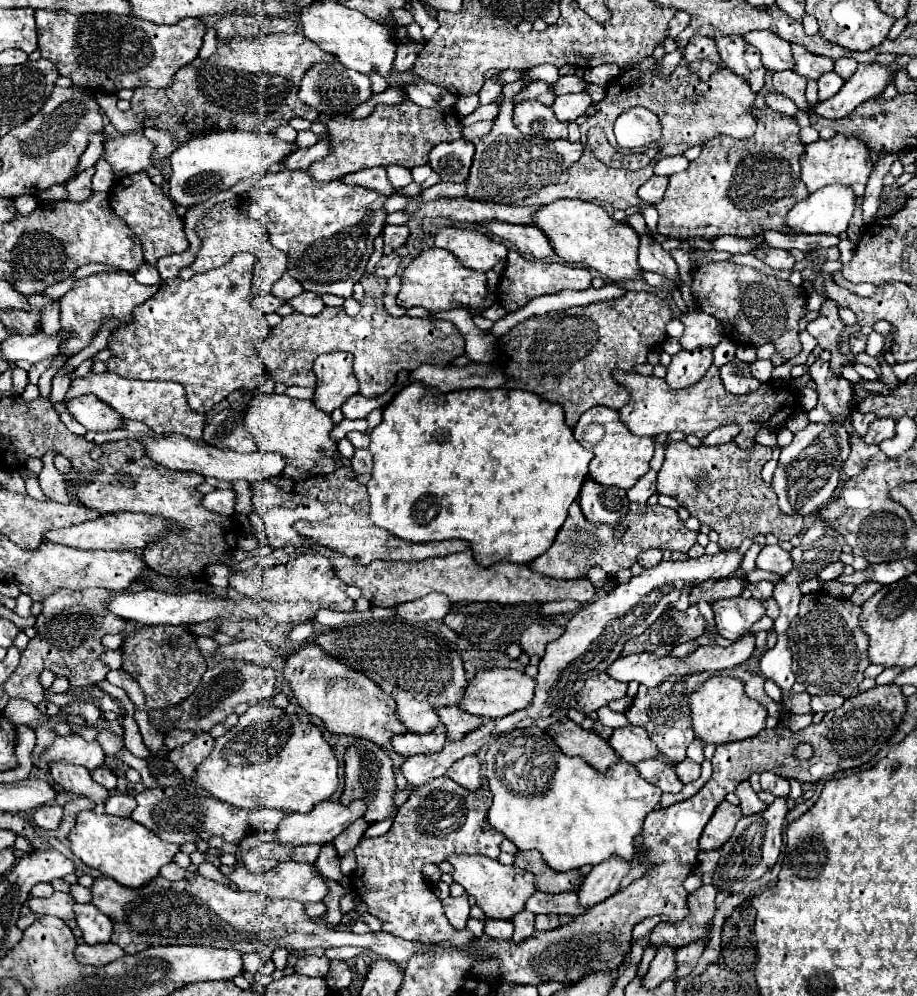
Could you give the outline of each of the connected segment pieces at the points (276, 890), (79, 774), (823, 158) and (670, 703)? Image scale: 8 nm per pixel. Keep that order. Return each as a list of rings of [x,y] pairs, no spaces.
[[[282,860],[276,868],[264,874],[268,898],[292,898],[296,902],[322,902],[328,894],[328,884],[310,862]]]
[[[68,760],[50,762],[50,774],[52,774],[52,780],[58,782],[64,790],[86,796],[86,798],[94,800],[96,804],[104,804],[106,798],[110,796],[110,792],[104,786],[100,786],[98,782],[92,780],[92,776],[86,768],[70,764]]]
[[[836,134],[832,140],[816,140],[808,144],[804,148],[800,168],[802,168],[802,180],[808,192],[816,192],[818,188],[824,188],[828,184],[846,184],[846,186],[852,186],[856,182],[866,184],[872,168],[870,148],[858,136]]]
[[[700,672],[694,676],[674,676],[666,680],[658,688],[640,688],[632,706],[626,710],[628,722],[642,726],[650,740],[658,746],[660,754],[670,758],[672,762],[680,762],[686,758],[686,748],[694,740],[694,730],[690,728],[690,696],[694,690],[698,690],[708,678],[712,678],[712,672]]]

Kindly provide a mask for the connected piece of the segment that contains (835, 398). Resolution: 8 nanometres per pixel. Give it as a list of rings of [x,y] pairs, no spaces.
[[[816,358],[816,362],[810,366],[810,376],[818,386],[816,390],[820,398],[816,408],[808,412],[809,421],[844,424],[840,420],[850,420],[856,412],[852,384],[842,376],[834,376],[828,368],[828,362],[820,358]]]

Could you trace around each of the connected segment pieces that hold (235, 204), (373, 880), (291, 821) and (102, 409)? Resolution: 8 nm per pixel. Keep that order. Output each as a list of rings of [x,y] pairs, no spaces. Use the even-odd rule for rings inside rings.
[[[232,198],[232,200],[226,200],[222,204],[216,204],[198,224],[196,232],[198,236],[202,238],[202,248],[198,250],[196,254],[196,260],[194,264],[186,266],[180,270],[180,278],[182,280],[190,280],[194,274],[200,274],[200,272],[206,272],[206,270],[212,270],[212,268],[218,268],[220,264],[226,264],[234,254],[238,252],[250,252],[256,262],[254,262],[254,280],[252,280],[252,292],[254,294],[270,294],[272,290],[272,284],[282,276],[286,274],[286,268],[288,268],[288,258],[286,258],[286,252],[274,248],[268,240],[268,232],[266,232],[266,226],[262,226],[258,220],[250,218],[248,214],[248,208],[250,208],[250,202],[244,200],[244,198]]]
[[[440,776],[434,778],[430,784],[424,784],[422,788],[414,788],[410,792],[408,800],[400,806],[392,828],[384,836],[360,840],[360,844],[354,848],[358,868],[350,876],[350,884],[362,896],[364,904],[368,906],[368,912],[382,920],[384,932],[390,932],[404,940],[420,940],[430,944],[450,940],[450,944],[458,950],[467,950],[477,939],[467,928],[461,931],[450,928],[440,898],[434,896],[434,890],[430,888],[430,884],[426,884],[422,876],[422,868],[428,862],[446,862],[448,856],[452,854],[482,854],[496,860],[504,836],[488,822],[488,808],[490,808],[490,794],[468,792],[448,776]]]
[[[326,800],[322,804],[316,804],[308,814],[294,812],[286,816],[274,830],[276,842],[290,846],[328,844],[354,820],[362,818],[362,812],[366,812],[366,804],[362,804],[360,800],[348,806]]]
[[[92,394],[78,396],[66,402],[68,412],[86,428],[94,432],[108,432],[120,428],[120,414]]]

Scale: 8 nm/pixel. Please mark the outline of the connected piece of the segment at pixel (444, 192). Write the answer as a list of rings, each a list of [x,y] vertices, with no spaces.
[[[440,182],[440,184],[434,184],[432,188],[426,188],[422,190],[422,204],[430,202],[430,200],[442,200],[442,198],[458,198],[458,196],[464,196],[464,190],[466,190],[466,184],[446,184],[446,182]]]

